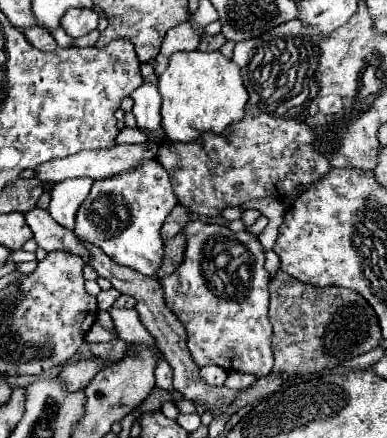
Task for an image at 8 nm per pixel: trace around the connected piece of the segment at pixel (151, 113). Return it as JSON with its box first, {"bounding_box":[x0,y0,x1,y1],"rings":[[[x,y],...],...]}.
{"bounding_box":[132,84,164,136],"rings":[[[142,84],[132,94],[134,108],[132,114],[138,120],[138,128],[142,132],[154,132],[158,136],[164,136],[162,118],[160,118],[160,94],[156,84]]]}

